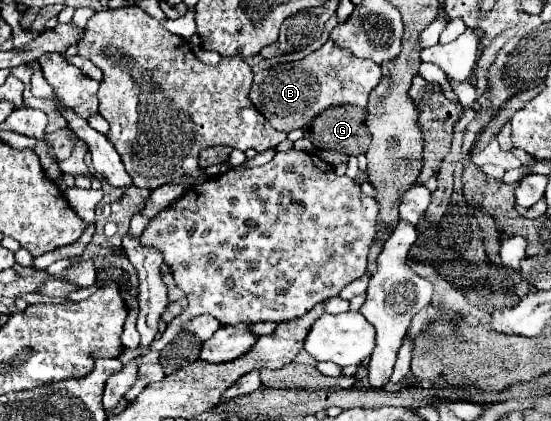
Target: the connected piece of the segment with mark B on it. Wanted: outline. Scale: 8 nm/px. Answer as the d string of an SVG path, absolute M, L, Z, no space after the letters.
M328 39L320 49L312 51L304 59L260 69L254 75L250 99L276 131L290 133L294 129L302 129L312 117L320 115L332 105L350 103L366 107L368 95L378 85L380 75L380 65L370 59L360 59Z

